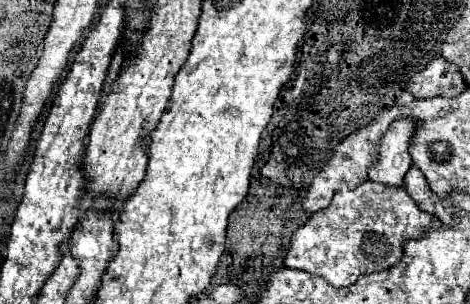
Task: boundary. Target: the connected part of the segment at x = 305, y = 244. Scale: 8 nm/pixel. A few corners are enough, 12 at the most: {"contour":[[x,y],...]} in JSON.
{"contour":[[342,186],[286,266],[350,286],[442,222],[406,186]]}

